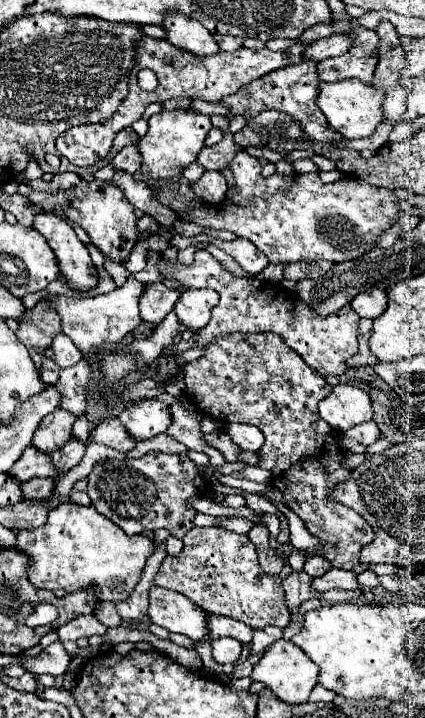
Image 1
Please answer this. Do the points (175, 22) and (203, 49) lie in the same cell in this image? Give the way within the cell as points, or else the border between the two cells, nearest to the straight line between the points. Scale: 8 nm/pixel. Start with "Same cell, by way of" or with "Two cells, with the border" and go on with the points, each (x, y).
Same cell, by way of (186, 37)

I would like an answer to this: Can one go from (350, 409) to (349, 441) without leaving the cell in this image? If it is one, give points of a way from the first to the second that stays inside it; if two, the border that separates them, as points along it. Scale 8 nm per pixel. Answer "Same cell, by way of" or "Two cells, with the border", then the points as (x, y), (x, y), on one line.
Two cells, with the border (338, 434), (345, 432), (346, 430), (350, 430), (350, 428), (353, 428), (358, 424), (363, 424), (364, 422), (369, 422), (373, 419)

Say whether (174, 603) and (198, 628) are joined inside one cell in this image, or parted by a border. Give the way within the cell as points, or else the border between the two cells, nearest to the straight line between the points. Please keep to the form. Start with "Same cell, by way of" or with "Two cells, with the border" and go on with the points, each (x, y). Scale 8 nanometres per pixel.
Same cell, by way of (179, 622)

